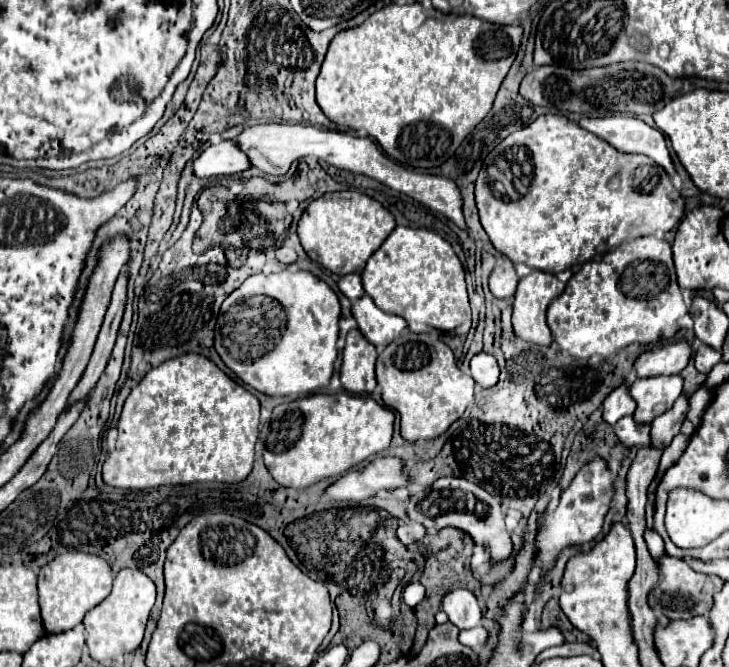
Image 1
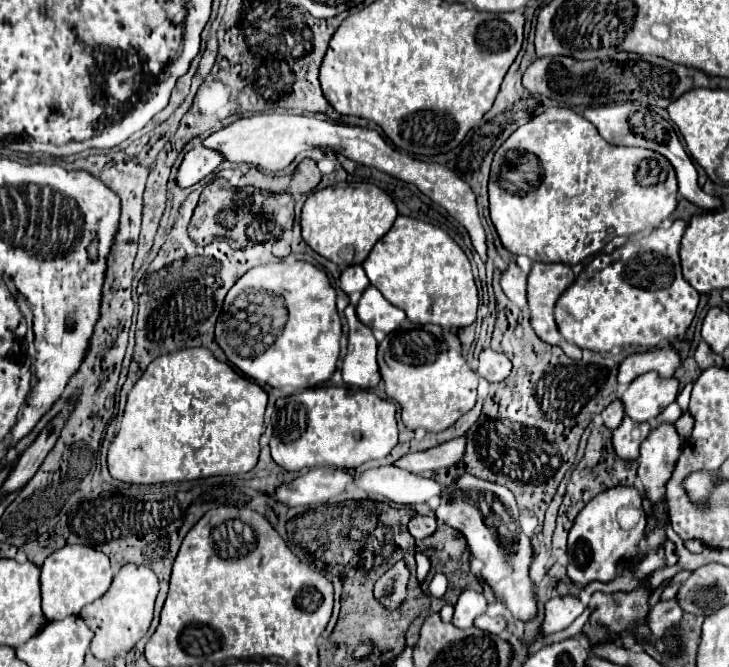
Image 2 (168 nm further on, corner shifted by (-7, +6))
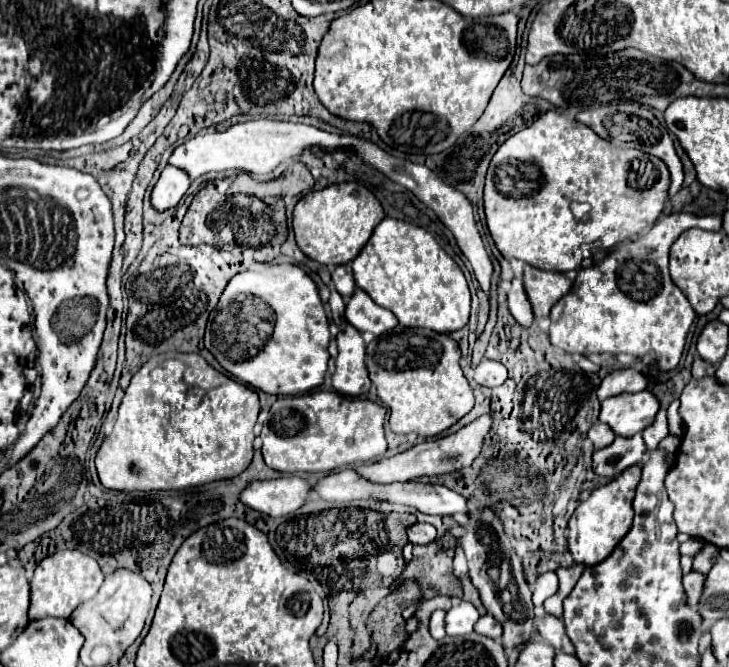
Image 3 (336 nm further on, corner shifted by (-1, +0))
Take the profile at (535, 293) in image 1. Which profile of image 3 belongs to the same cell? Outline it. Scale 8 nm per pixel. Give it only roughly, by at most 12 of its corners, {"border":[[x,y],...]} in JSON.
{"border":[[524,267],[524,289],[536,319],[572,287],[564,273]]}

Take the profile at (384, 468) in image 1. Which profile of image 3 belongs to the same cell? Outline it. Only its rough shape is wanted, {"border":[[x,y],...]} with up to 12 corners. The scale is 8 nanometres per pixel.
{"border":[[296,475],[254,481],[240,501],[270,517],[306,505],[314,485]]}

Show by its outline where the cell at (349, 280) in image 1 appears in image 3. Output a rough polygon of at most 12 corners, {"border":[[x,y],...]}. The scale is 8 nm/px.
{"border":[[338,265],[332,273],[336,291],[348,301],[356,289],[352,267]]}

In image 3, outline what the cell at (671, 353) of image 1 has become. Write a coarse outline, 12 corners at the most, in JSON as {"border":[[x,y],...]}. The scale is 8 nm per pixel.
{"border":[[636,369],[608,373],[598,397],[644,391],[648,377]]}

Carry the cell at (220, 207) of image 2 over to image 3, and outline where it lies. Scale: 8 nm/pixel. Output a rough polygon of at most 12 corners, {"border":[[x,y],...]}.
{"border":[[222,195],[188,207],[182,245],[266,247],[288,237],[284,201]]}

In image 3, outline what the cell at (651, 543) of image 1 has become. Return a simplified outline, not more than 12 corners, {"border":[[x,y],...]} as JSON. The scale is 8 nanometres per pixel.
{"border":[[690,537],[680,545],[681,555],[694,555],[702,548],[704,541]]}

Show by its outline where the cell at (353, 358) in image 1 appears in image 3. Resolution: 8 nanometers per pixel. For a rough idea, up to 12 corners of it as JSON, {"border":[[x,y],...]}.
{"border":[[332,289],[338,357],[332,385],[360,397],[370,391],[366,343],[344,317],[344,301]]}

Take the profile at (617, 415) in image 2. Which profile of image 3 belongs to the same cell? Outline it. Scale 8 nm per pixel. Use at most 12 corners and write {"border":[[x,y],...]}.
{"border":[[596,423],[588,431],[594,447],[606,447],[614,441],[608,425]]}

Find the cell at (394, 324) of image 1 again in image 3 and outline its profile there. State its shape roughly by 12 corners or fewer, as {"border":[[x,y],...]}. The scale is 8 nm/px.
{"border":[[362,289],[346,305],[346,319],[360,331],[382,335],[394,329],[392,311]]}

